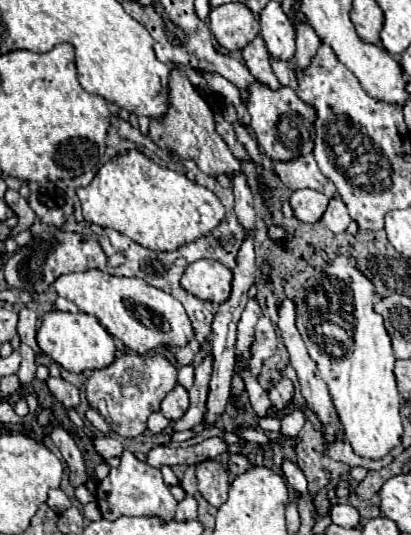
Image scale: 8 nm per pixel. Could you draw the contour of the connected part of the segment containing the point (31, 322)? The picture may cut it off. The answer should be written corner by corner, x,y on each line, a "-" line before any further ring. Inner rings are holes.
23,307
23,309
19,311
17,333
19,333
19,337
21,337
21,341
23,341
23,343
27,343
27,345
29,345
35,353
41,353
41,349
37,347
37,341
35,341
35,331
37,331
37,325
39,325
37,315
35,315
31,309

